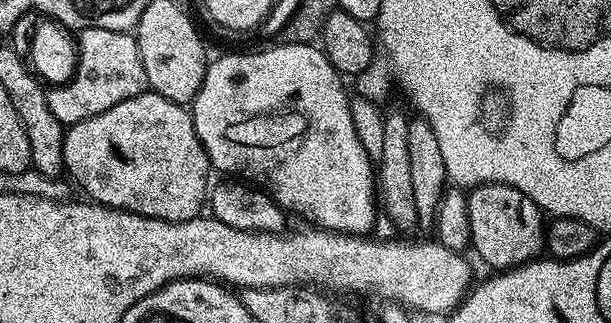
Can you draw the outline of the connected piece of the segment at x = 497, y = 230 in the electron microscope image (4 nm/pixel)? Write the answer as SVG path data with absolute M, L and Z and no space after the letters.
M487 182L481 186L471 187L467 191L470 208L471 249L493 271L511 270L513 266L521 266L541 257L546 229L546 215L543 210L530 200L518 188L510 188L510 184Z

